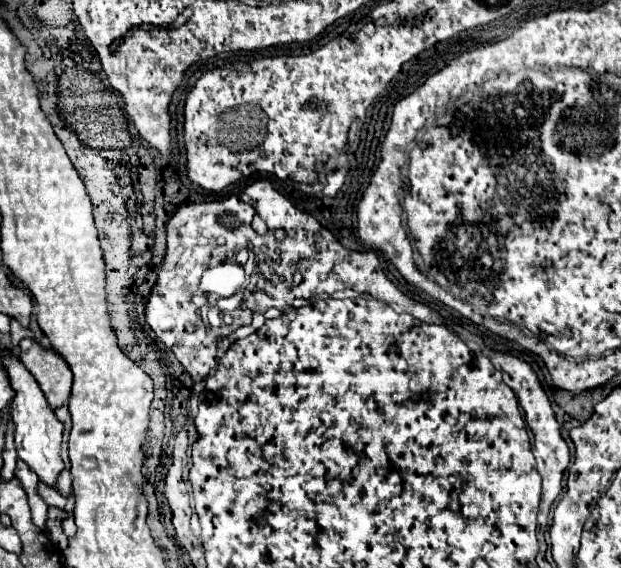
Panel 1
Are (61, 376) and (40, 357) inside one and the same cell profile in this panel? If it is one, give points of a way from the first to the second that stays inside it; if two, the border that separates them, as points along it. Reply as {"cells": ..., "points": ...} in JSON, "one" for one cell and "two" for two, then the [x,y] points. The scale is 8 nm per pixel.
{"cells":"one","points":[[49,367]]}

